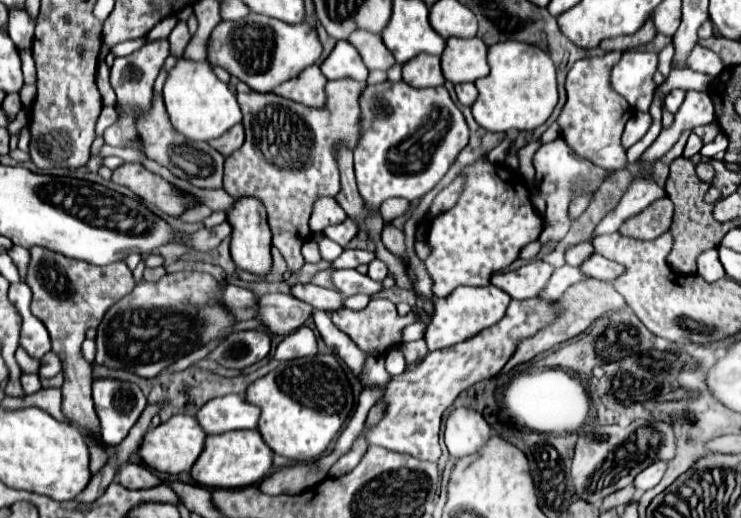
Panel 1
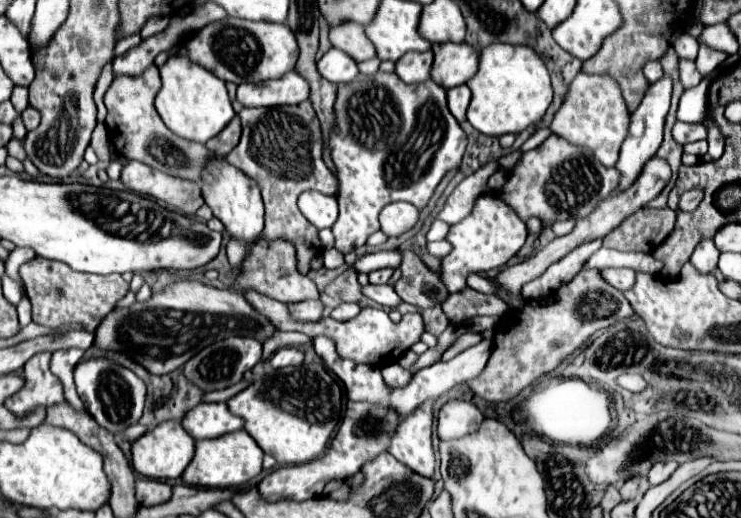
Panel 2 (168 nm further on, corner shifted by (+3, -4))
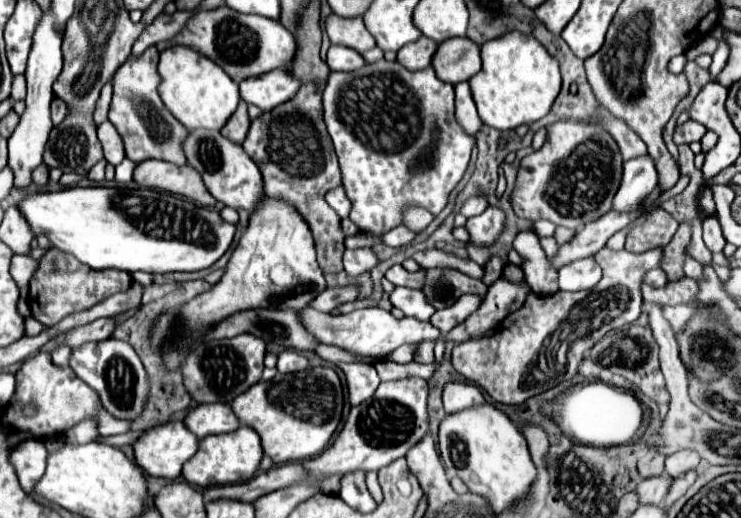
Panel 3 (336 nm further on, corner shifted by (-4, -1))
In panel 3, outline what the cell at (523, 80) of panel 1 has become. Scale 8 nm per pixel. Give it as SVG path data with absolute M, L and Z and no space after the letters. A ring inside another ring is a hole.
M507 32L507 36L489 40L481 46L481 60L483 60L483 68L479 74L475 74L469 80L469 86L483 124L497 130L515 130L521 124L533 124L541 120L545 114L549 114L561 90L559 64L555 64L555 58L551 58L549 52L543 48L543 44L539 44L533 36L527 36L521 32Z

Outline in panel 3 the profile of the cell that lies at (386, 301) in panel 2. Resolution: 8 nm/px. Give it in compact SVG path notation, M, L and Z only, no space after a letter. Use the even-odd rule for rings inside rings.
M395 288L391 294L391 304L403 310L405 316L417 318L417 320L429 320L435 312L433 304L423 296L421 290L411 290L411 288Z

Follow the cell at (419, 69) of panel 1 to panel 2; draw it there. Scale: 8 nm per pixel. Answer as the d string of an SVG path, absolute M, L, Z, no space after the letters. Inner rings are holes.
M424 51L424 53L406 53L404 59L396 63L396 75L412 85L412 83L424 83L430 79L430 69L432 69L434 53Z

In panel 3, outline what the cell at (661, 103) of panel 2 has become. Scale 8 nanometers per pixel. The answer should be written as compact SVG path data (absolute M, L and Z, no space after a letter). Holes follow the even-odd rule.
M651 156L627 160L623 164L623 180L613 200L615 212L637 212L657 186L657 170Z

